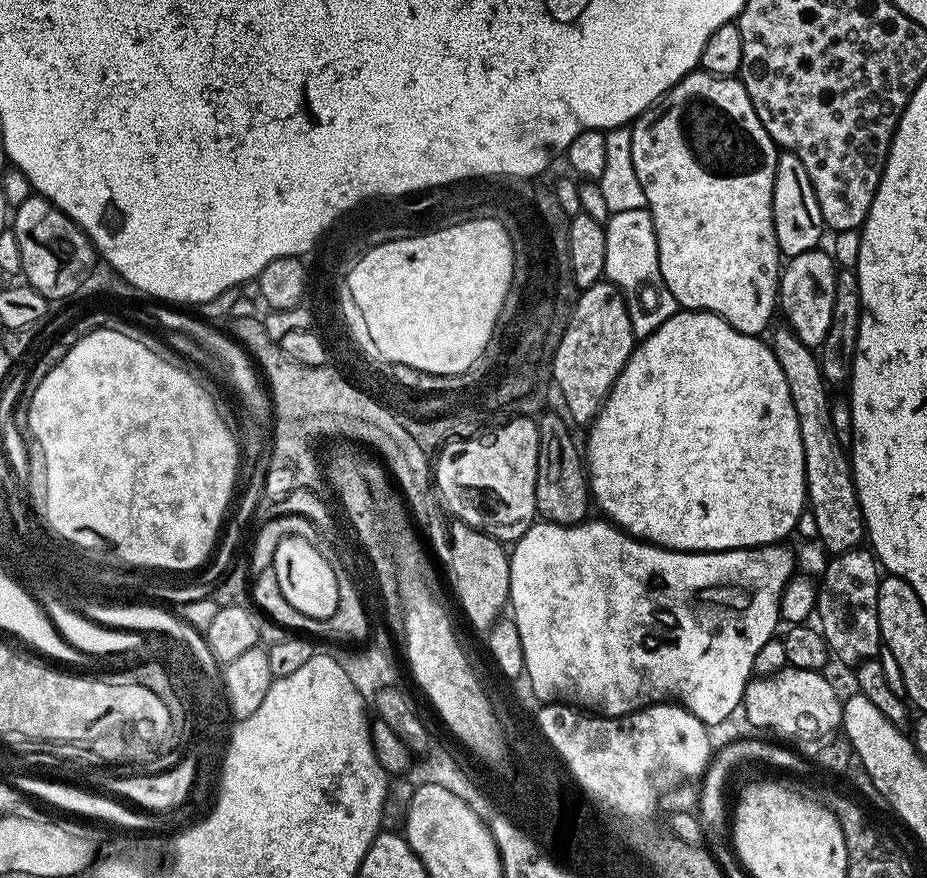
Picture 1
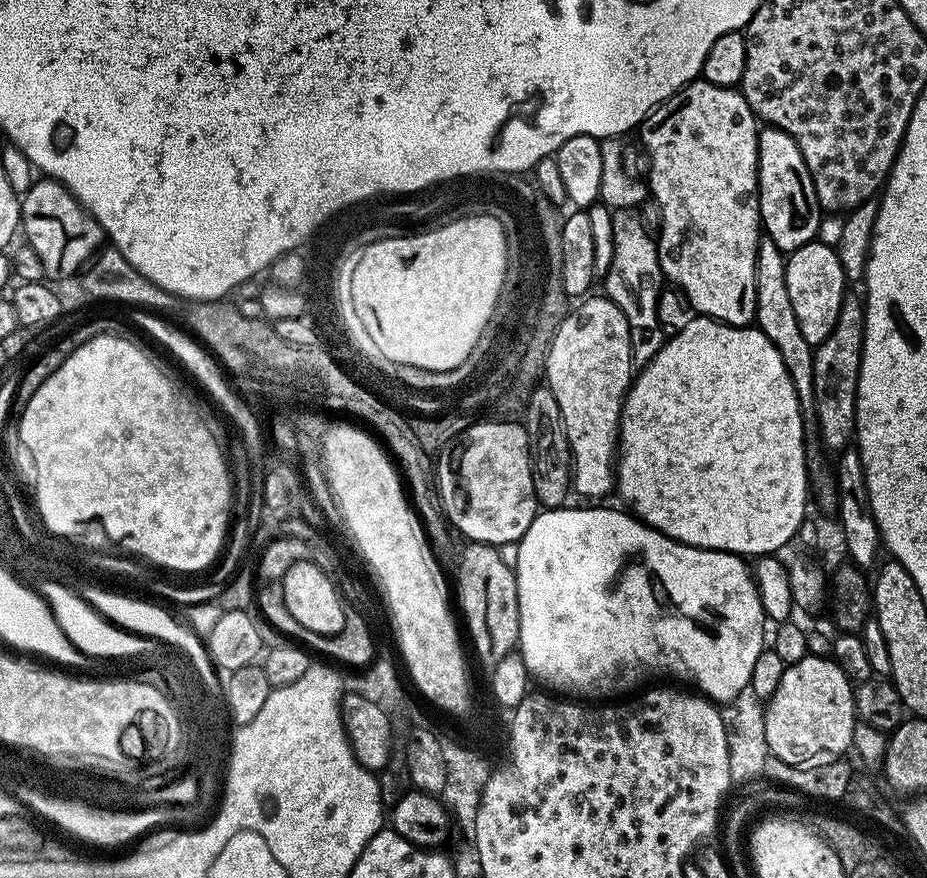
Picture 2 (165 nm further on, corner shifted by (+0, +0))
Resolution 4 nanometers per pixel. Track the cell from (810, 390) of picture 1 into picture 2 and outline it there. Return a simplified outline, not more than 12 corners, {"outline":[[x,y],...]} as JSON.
{"outline":[[767,236],[755,264],[755,327],[774,342],[801,405],[814,348],[786,290],[786,256]]}

